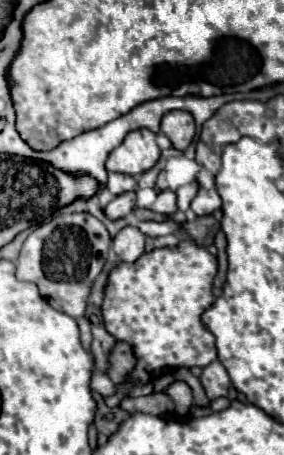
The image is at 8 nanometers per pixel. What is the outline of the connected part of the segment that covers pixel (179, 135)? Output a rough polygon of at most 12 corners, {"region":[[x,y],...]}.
{"region":[[168,112],[160,132],[172,148],[186,150],[196,132],[194,118]]}

